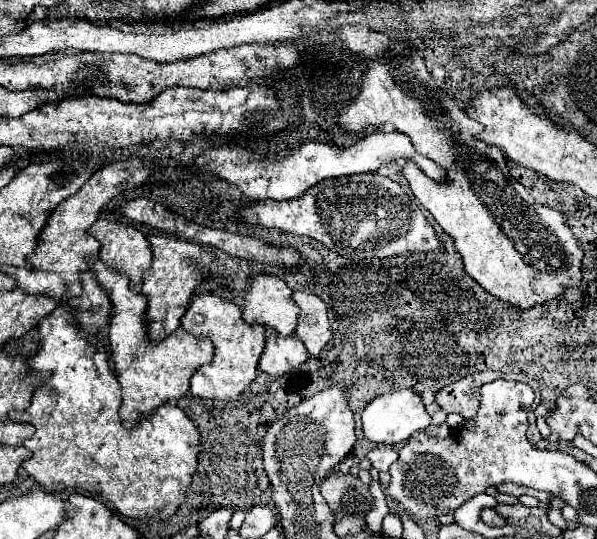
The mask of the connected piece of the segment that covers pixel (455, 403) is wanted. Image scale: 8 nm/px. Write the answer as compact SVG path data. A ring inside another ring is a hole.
M477 372L453 384L443 386L435 394L435 402L443 412L459 412L463 418L475 418L479 410L479 390L485 382L499 378L499 372Z

